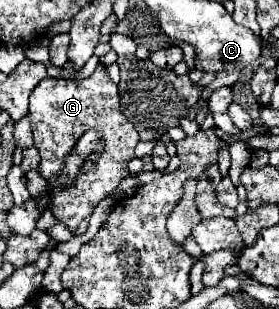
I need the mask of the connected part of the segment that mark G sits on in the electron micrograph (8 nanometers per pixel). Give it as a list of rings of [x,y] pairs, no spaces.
[[[99,65],[95,73],[87,79],[53,79],[47,77],[37,85],[29,105],[31,129],[35,135],[35,147],[41,153],[39,173],[47,181],[57,181],[61,165],[65,157],[71,153],[75,139],[81,137],[89,129],[97,129],[105,135],[105,153],[97,157],[97,161],[89,161],[85,169],[81,169],[81,177],[73,183],[71,189],[55,191],[51,213],[57,221],[65,223],[73,235],[83,235],[89,225],[89,217],[101,199],[109,197],[121,179],[125,179],[127,163],[135,157],[135,145],[139,143],[137,129],[129,123],[129,119],[121,111],[117,85],[109,79],[107,69]]]

